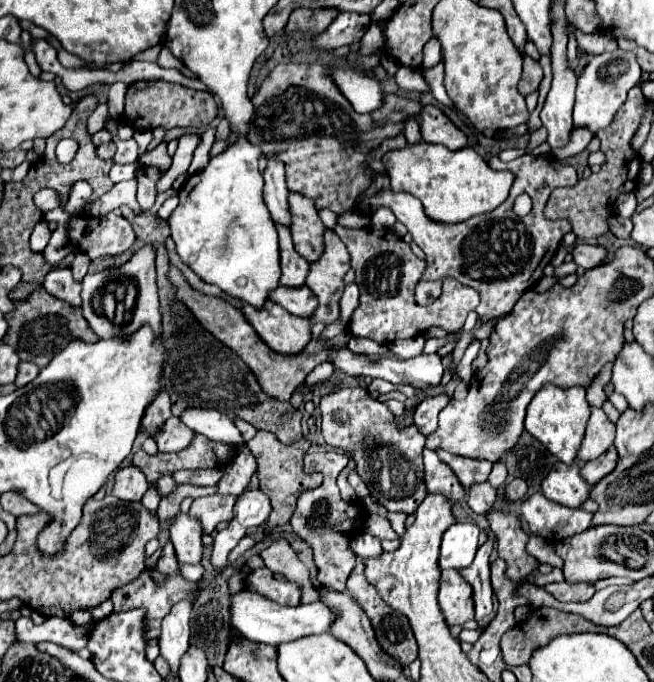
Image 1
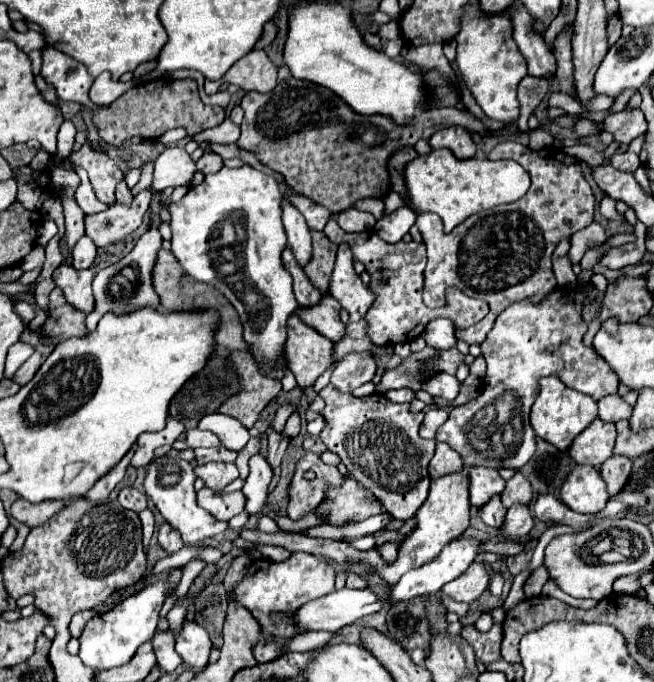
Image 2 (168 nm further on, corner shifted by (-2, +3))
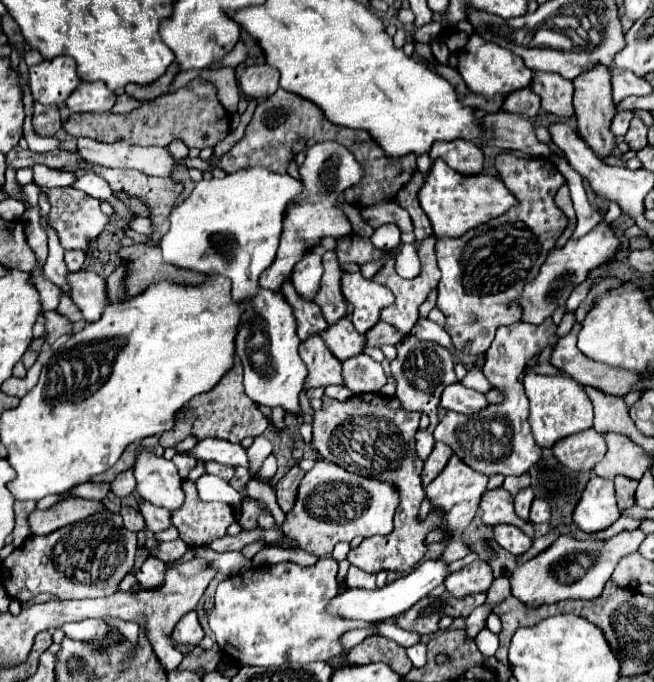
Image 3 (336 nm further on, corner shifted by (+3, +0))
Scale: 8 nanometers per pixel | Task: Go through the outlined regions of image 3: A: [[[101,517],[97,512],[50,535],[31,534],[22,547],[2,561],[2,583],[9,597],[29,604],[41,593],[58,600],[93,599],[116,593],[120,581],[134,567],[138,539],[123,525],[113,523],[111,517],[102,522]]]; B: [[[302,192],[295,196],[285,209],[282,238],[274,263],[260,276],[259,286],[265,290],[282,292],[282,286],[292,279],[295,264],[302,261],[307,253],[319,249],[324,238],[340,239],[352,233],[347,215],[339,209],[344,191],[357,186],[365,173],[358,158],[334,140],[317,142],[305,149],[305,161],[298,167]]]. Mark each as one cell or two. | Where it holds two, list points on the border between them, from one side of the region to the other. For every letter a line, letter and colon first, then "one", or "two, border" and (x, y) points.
A: one
B: one

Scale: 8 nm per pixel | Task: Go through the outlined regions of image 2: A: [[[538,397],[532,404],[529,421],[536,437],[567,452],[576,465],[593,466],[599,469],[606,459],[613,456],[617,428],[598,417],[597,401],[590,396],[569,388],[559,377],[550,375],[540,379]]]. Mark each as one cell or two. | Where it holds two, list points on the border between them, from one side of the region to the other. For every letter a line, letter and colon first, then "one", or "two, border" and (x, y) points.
A: two, border (597, 417), (571, 442), (567, 451)

